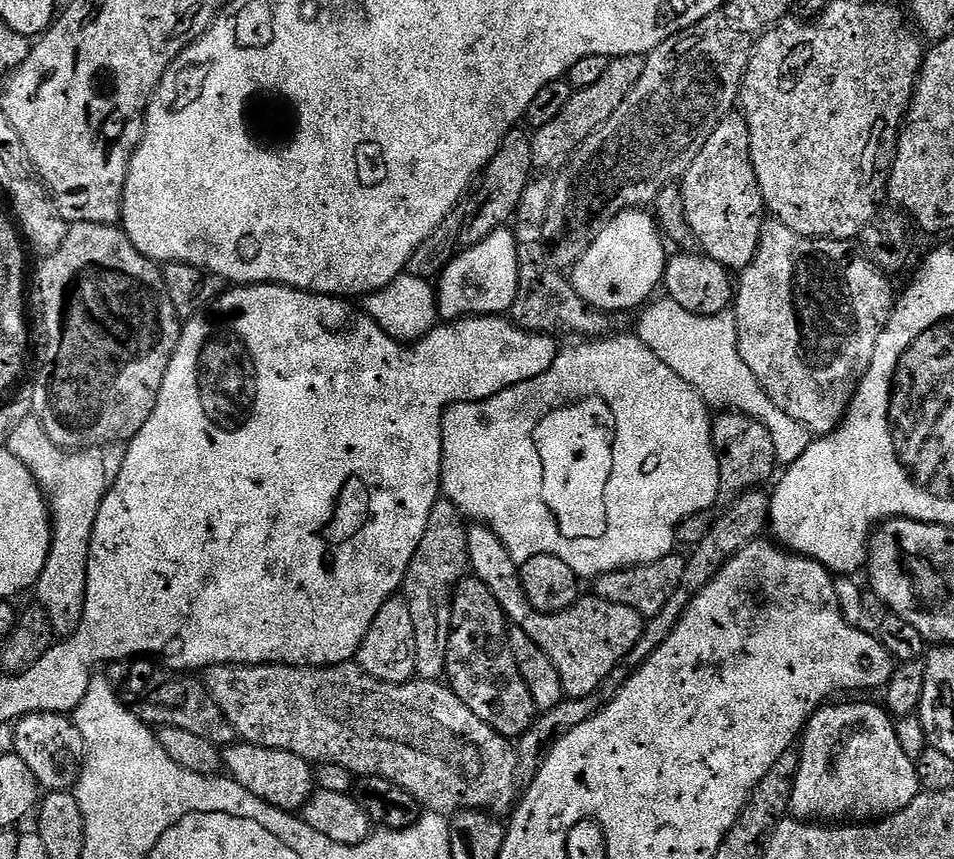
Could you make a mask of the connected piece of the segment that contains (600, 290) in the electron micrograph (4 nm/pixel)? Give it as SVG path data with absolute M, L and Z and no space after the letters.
M629 210L607 221L596 241L576 261L574 287L584 303L601 312L617 314L636 308L664 277L664 244L648 210Z

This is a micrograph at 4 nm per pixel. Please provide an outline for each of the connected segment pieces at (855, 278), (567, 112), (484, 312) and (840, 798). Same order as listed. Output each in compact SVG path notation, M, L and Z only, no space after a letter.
M776 226L773 232L765 231L761 235L756 257L739 273L740 280L738 276L738 287L734 292L739 323L748 324L738 332L744 361L749 366L756 366L759 360L772 360L768 372L780 377L773 382L771 395L797 424L809 433L816 432L812 434L817 437L826 436L840 426L856 387L864 379L872 361L882 321L894 304L894 292L892 296L884 277L887 275L867 256L856 252L851 252L848 246L817 242Z
M617 56L609 59L604 68L604 73L593 84L588 84L584 89L573 91L572 97L566 102L562 114L554 118L554 122L546 122L546 126L535 129L531 133L532 167L536 170L559 170L576 153L576 148L594 130L598 130L622 106L622 102L634 90L638 78L644 69L644 56Z
M508 230L490 233L473 248L457 251L457 256L452 256L447 261L438 276L438 309L440 308L445 321L455 322L461 318L504 314L515 302L518 270L520 271L518 243L517 237L511 231L504 231Z
M829 703L822 706L813 714L811 720L808 721L803 733L802 744L804 740L804 752L799 753L800 768L796 771L796 783L792 786L792 802L790 812L795 819L801 822L827 822L832 826L863 826L869 822L879 822L895 812L901 812L906 806L910 806L910 802L914 802L916 797L921 795L922 785L920 783L920 774L918 764L915 759L908 757L908 752L904 749L904 744L900 741L900 736L896 733L893 717L889 715L883 707L880 708L876 704L836 704Z

